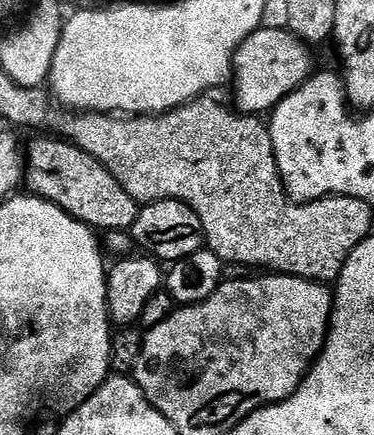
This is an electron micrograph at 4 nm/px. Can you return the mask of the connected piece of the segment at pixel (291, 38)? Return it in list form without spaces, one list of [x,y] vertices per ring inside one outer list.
[[[284,27],[256,29],[237,48],[237,54],[233,57],[231,89],[235,94],[236,108],[242,113],[268,114],[314,72],[313,57],[309,53],[312,53],[310,46]]]

